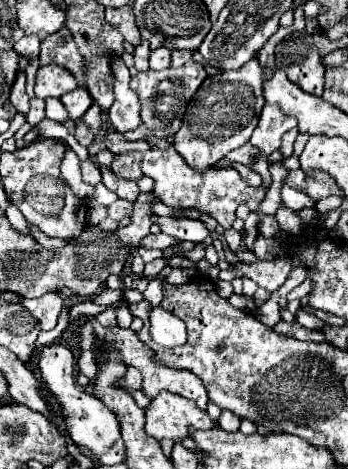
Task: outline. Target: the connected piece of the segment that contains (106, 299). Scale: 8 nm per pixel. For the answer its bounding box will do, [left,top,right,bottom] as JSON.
[90,289,122,305]

